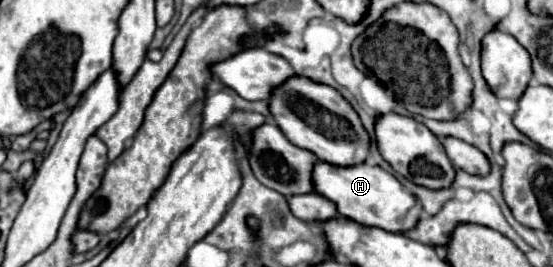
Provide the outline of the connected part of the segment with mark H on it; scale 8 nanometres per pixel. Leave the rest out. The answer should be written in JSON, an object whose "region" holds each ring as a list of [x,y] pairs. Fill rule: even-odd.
{"region":[[[317,162],[313,168],[313,184],[317,194],[333,200],[341,216],[351,218],[363,226],[383,228],[387,232],[407,232],[419,222],[419,204],[417,198],[389,172],[381,166],[357,164],[357,166],[333,166],[327,162]]]}

